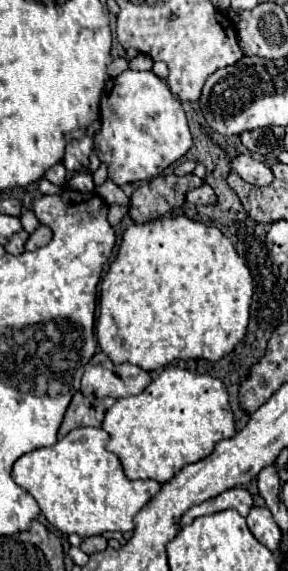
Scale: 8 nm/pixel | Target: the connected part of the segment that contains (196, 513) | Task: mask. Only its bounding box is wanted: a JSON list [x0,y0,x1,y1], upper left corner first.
[180,487,254,527]

